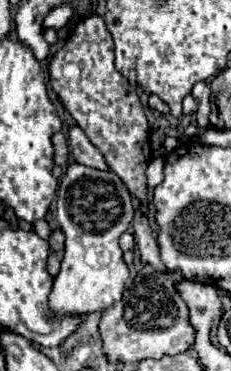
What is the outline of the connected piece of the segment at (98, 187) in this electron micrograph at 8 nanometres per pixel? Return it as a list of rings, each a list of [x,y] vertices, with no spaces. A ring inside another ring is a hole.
[[[74,162],[60,180],[56,208],[56,220],[66,236],[66,248],[60,274],[54,278],[50,292],[50,310],[58,318],[104,312],[122,298],[124,282],[128,280],[118,238],[130,228],[134,214],[130,192],[114,172],[82,168],[82,164]]]

